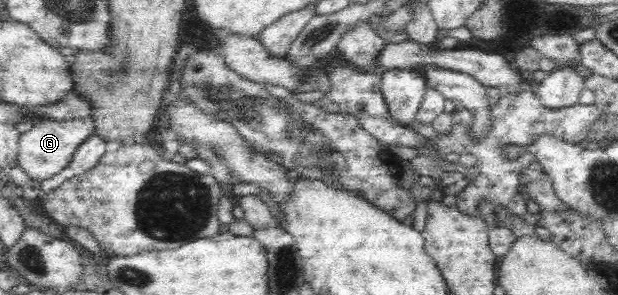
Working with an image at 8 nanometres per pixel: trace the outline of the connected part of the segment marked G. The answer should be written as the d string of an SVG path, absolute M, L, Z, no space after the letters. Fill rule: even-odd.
M35 118L33 129L22 133L18 138L18 164L28 174L28 177L38 181L50 179L56 173L62 172L74 158L78 147L90 136L96 135L94 118L77 118L59 121L49 118Z

